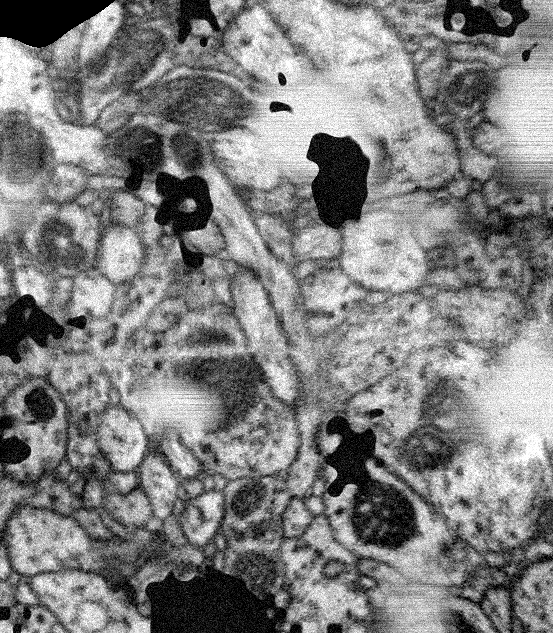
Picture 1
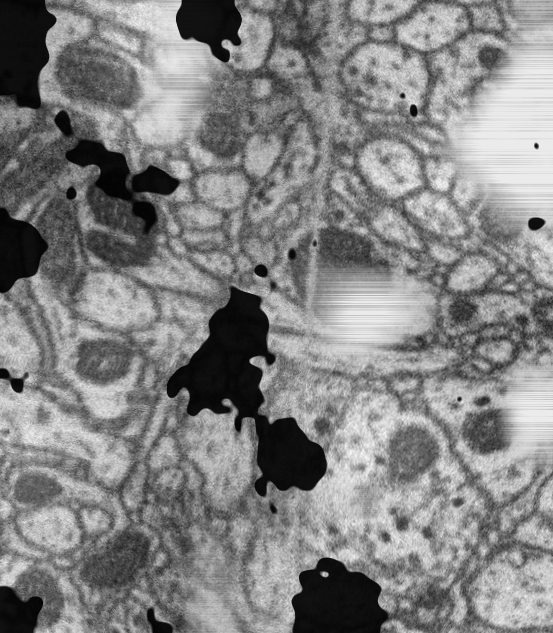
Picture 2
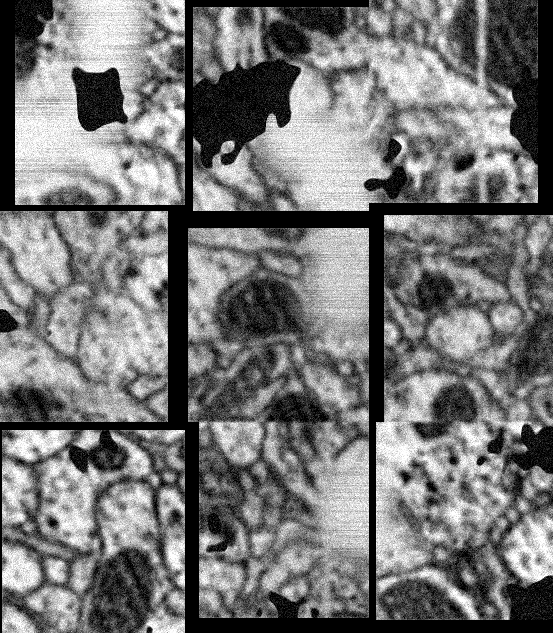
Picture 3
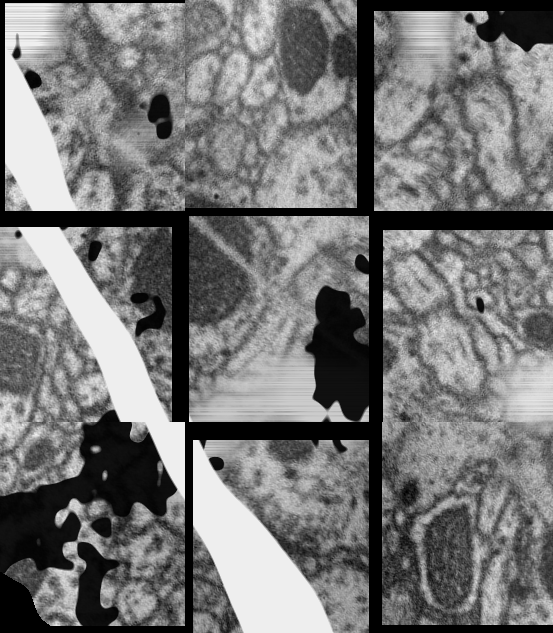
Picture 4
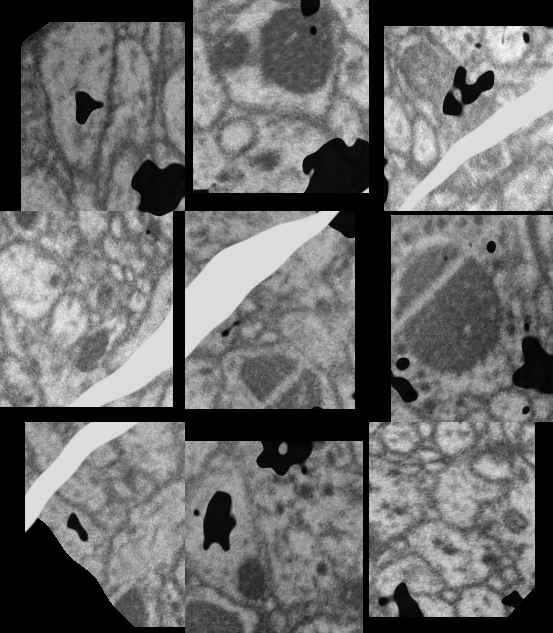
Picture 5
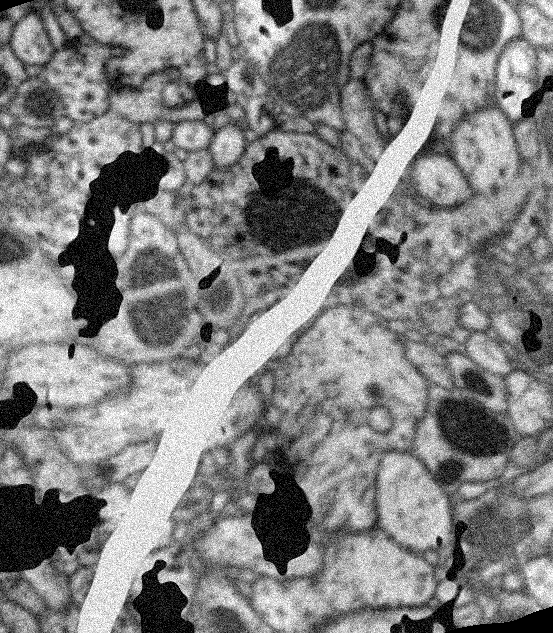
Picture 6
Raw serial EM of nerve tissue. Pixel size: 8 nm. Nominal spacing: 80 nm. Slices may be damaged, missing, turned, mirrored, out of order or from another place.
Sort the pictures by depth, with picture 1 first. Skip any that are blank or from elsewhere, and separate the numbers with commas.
1, 2, 3, 4, 5, 6

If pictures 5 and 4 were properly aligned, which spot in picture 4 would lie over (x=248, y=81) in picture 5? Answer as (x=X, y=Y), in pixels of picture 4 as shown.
(x=336, y=77)

